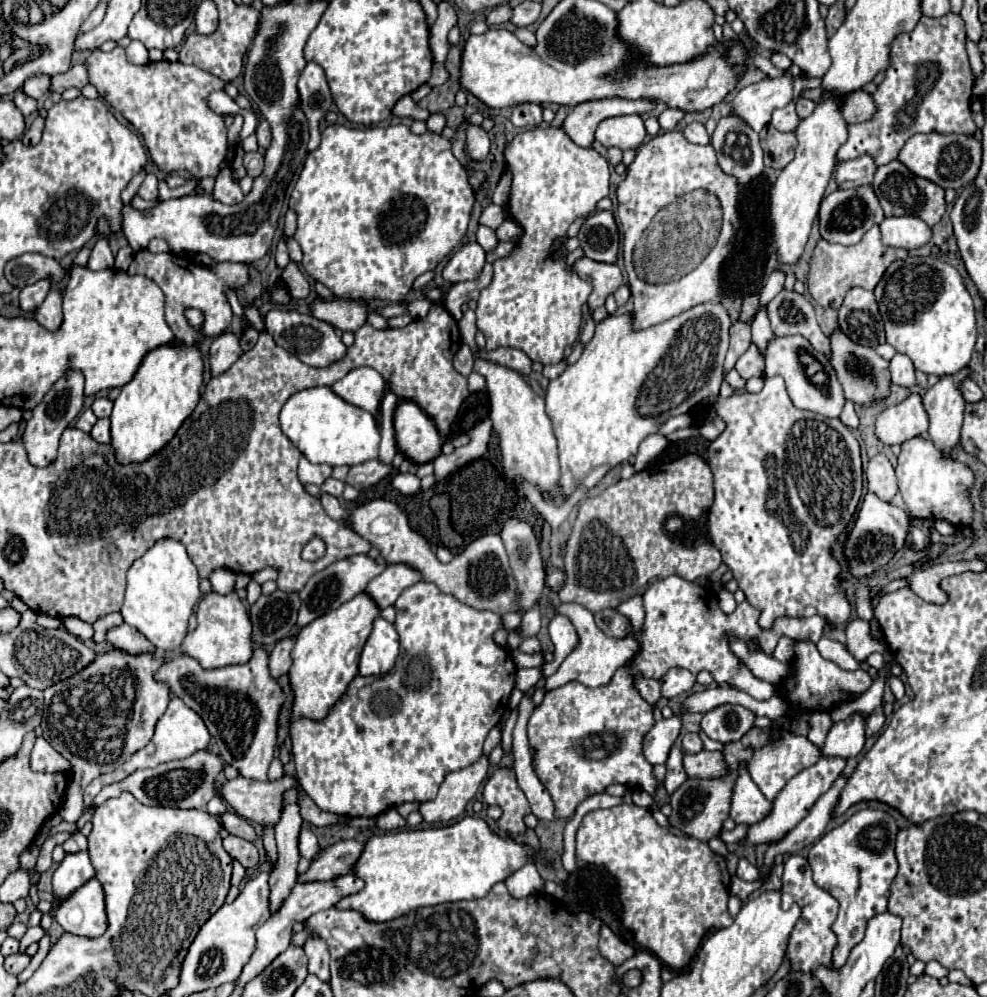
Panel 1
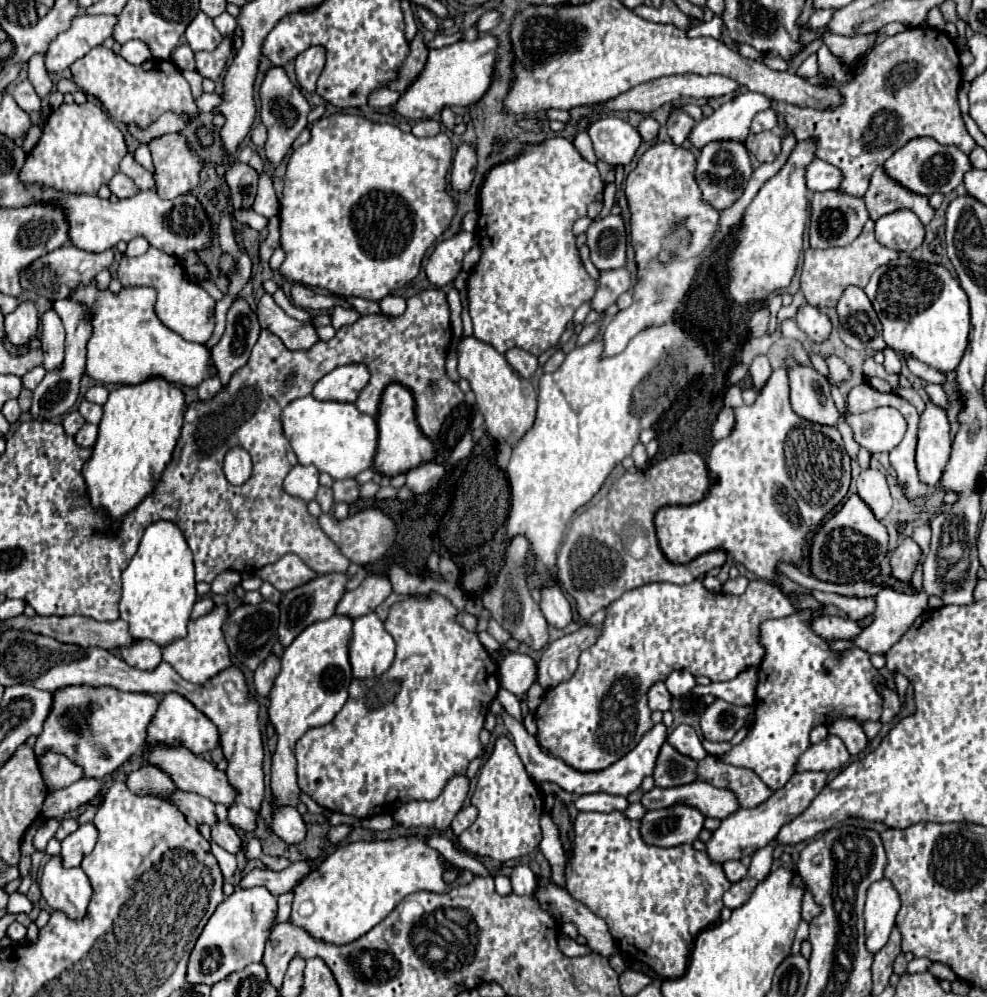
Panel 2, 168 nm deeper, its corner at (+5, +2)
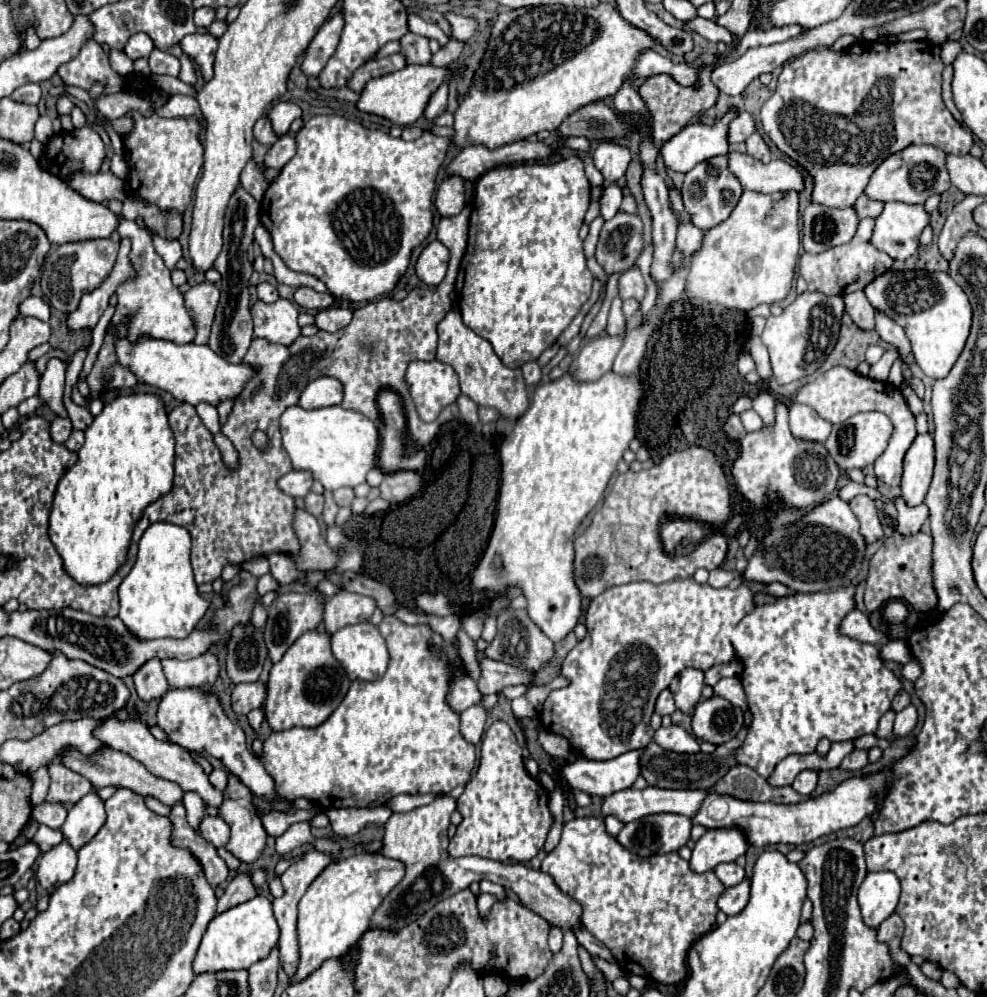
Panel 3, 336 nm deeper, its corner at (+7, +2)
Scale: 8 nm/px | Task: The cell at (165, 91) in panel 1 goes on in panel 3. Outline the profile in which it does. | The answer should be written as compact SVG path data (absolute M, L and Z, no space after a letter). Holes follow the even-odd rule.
M94 40L84 44L84 48L80 50L80 54L74 60L70 60L68 64L62 64L58 68L58 74L66 86L78 86L84 90L90 90L94 82L100 82L104 86L102 96L116 94L116 92L122 92L126 88L132 88L134 92L154 88L150 78L144 78L138 74L136 76L134 74L120 76L118 72L114 72L110 68L108 54Z

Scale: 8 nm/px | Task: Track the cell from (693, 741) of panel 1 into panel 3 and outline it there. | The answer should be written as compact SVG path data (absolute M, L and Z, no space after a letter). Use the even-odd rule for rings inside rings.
M668 726L668 728L658 728L654 734L654 742L660 744L662 748L668 748L672 752L680 752L680 754L696 754L700 752L700 744L698 740L688 734L682 726Z

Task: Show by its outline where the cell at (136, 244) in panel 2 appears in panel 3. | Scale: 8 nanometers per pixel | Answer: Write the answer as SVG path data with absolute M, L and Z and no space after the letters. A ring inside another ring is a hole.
M122 238L120 242L120 252L116 258L116 264L112 268L112 272L106 276L106 280L94 288L92 292L86 292L78 304L78 308L74 312L68 312L66 316L66 324L70 332L78 332L78 330L92 330L100 316L104 314L110 296L116 292L118 284L128 280L132 276L132 266L128 262L128 252L130 252L130 238Z

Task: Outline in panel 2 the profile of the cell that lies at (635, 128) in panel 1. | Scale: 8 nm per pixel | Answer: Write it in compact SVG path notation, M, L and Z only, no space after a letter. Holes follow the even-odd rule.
M620 118L596 120L588 134L594 142L596 158L610 166L628 166L634 160L638 146L642 144L638 130Z

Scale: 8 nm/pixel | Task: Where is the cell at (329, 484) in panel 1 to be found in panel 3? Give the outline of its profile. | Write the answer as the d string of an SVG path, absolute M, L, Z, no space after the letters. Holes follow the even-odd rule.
M310 492L304 500L306 500L306 510L308 510L310 514L314 514L316 518L320 518L320 516L322 516L322 508L324 508L324 496Z

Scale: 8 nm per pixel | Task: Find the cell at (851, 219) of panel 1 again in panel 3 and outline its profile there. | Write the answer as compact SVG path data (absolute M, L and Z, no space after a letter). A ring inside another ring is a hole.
M816 202L806 206L802 220L802 244L810 254L850 242L860 222L854 208L830 208Z

